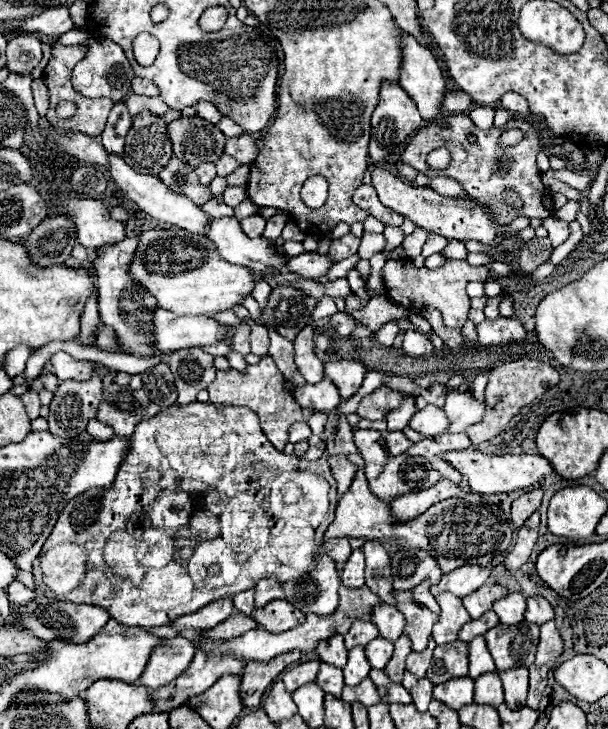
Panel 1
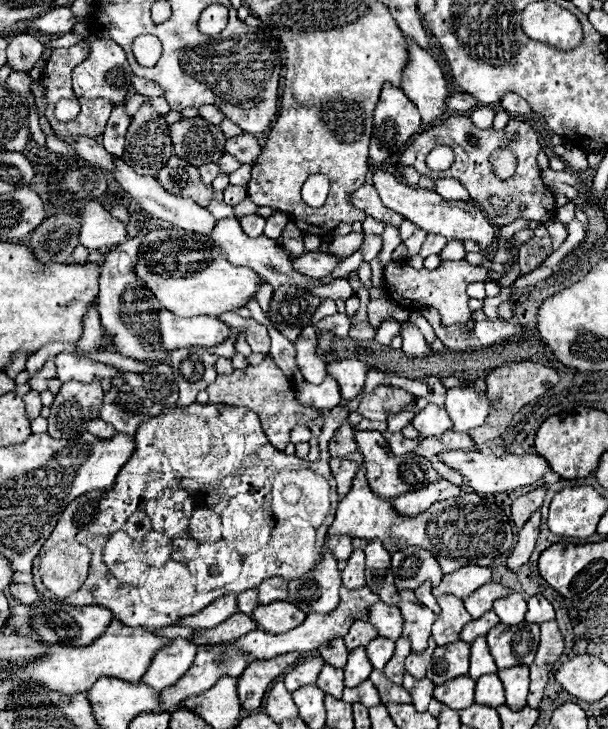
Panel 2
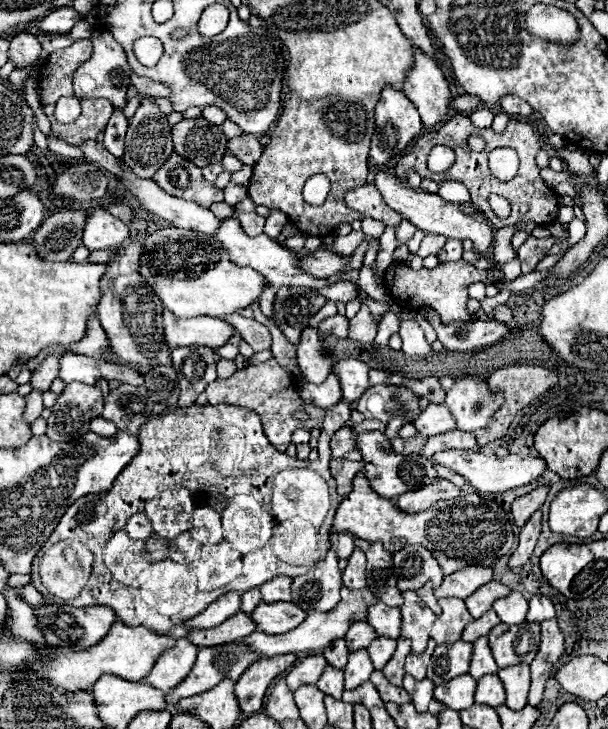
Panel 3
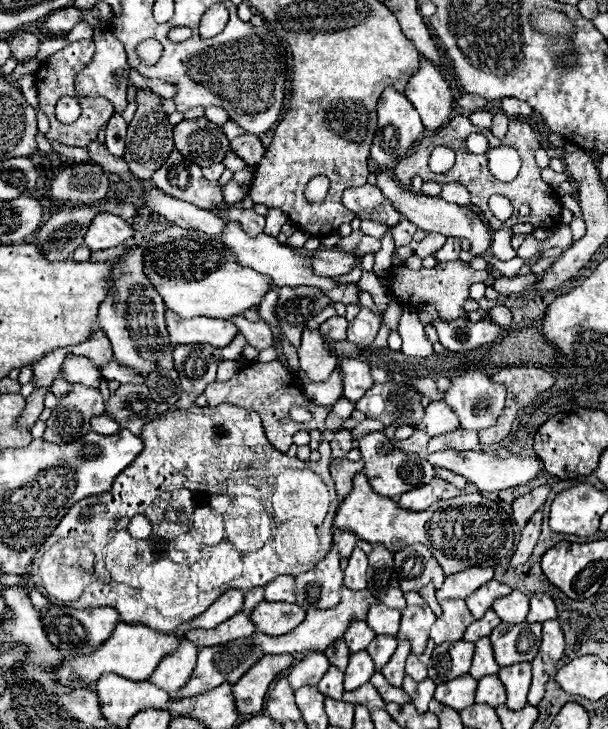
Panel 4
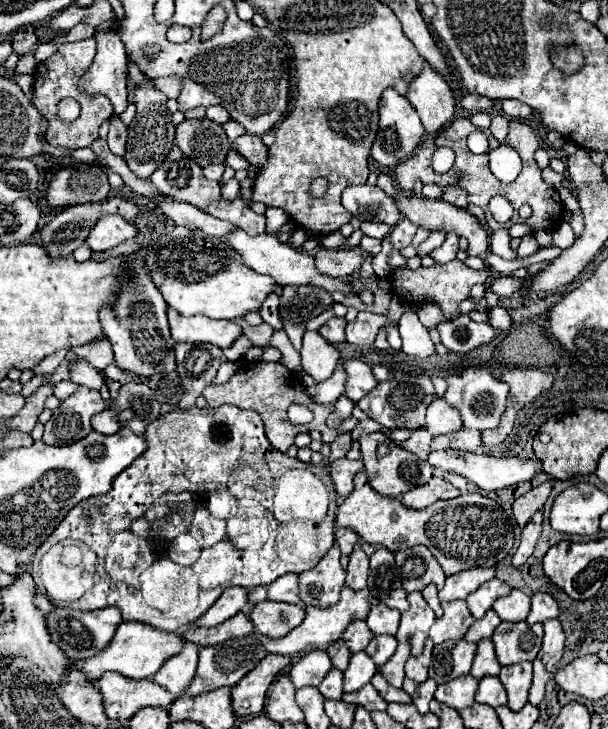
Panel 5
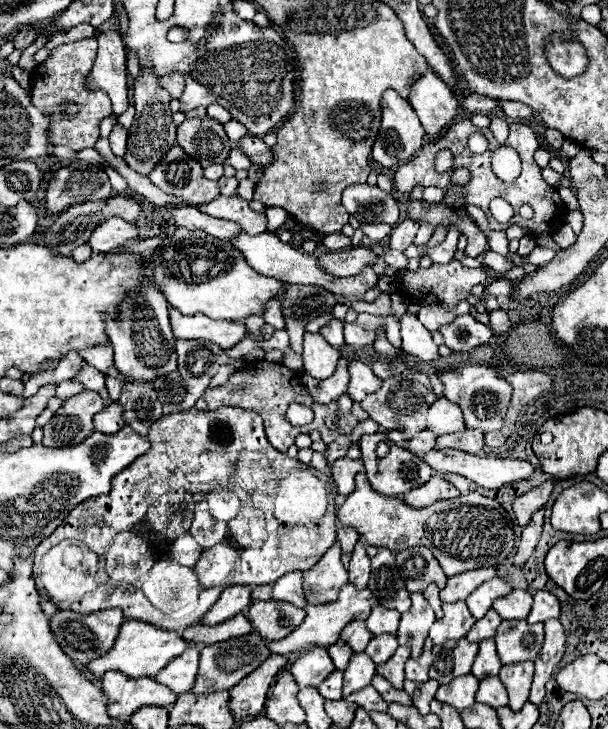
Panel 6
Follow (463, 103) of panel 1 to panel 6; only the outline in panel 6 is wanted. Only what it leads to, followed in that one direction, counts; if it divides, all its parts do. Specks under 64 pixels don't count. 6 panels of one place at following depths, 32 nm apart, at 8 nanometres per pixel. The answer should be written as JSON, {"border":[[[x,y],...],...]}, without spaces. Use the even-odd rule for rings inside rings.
{"border":[[[470,94],[464,98],[464,104],[462,104],[468,112],[472,114],[490,114],[496,106],[498,106],[498,100],[494,98],[488,98],[488,96],[476,96],[476,94]]]}

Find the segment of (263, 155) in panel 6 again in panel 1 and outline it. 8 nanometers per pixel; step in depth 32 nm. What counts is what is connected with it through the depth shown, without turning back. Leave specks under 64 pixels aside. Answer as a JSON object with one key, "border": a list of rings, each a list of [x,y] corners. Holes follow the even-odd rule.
{"border":[[[242,134],[240,138],[228,138],[224,152],[234,156],[240,164],[250,164],[258,156],[256,140],[250,134]]]}

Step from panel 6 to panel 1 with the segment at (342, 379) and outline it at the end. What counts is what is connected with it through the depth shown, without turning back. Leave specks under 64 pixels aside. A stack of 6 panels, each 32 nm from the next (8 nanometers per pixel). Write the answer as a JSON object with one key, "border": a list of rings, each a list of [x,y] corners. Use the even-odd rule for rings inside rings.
{"border":[[[328,378],[322,380],[320,384],[304,384],[304,386],[296,388],[294,398],[300,406],[312,408],[312,410],[318,410],[318,412],[324,412],[324,414],[332,412],[342,402],[336,384]]]}

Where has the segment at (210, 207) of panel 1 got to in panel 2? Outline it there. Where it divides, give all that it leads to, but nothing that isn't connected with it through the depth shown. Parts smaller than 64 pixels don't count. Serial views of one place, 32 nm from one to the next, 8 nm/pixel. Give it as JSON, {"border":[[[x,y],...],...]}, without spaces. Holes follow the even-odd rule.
{"border":[[[212,200],[210,204],[206,207],[206,209],[217,219],[223,219],[234,216],[233,207],[225,204],[224,202],[218,202],[216,200]]]}

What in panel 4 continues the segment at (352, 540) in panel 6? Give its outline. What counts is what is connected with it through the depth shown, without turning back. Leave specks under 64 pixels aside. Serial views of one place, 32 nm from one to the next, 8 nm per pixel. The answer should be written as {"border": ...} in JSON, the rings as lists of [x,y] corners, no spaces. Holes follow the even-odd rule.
{"border":[[[334,530],[334,544],[338,546],[338,550],[344,558],[348,558],[352,554],[356,542],[358,542],[356,534],[352,534],[348,530]]]}

